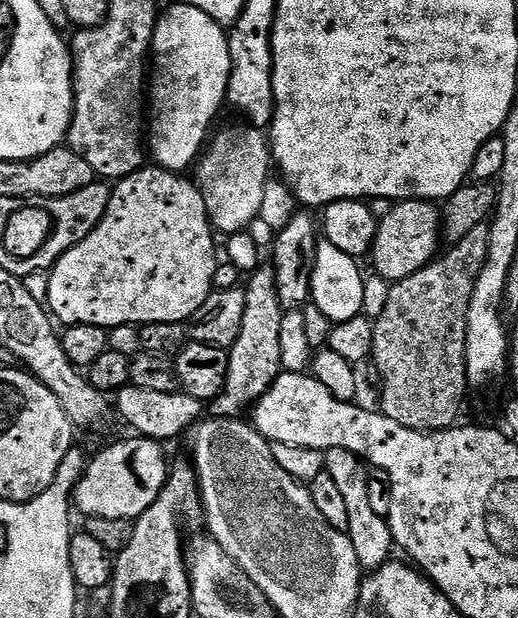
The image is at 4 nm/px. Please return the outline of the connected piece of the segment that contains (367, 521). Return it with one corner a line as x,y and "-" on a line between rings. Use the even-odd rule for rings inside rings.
340,447
325,452
325,470
335,477
335,485
343,492
343,501
347,501
348,536
351,545
355,545
355,557
359,557
362,568
376,569
390,562
392,551
395,551
393,534
389,528
388,518
373,508
369,500
369,479
365,476
366,464
355,453

